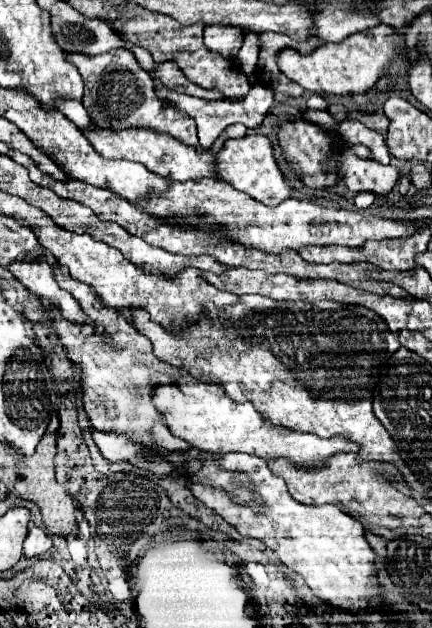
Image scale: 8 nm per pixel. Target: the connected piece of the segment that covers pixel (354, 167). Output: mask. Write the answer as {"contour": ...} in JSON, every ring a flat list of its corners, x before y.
{"contour":[[350,148,340,150,334,168,338,168,344,184,354,194,372,192,376,196,388,196,400,178,396,166,384,166,376,160,362,160,354,156]]}

